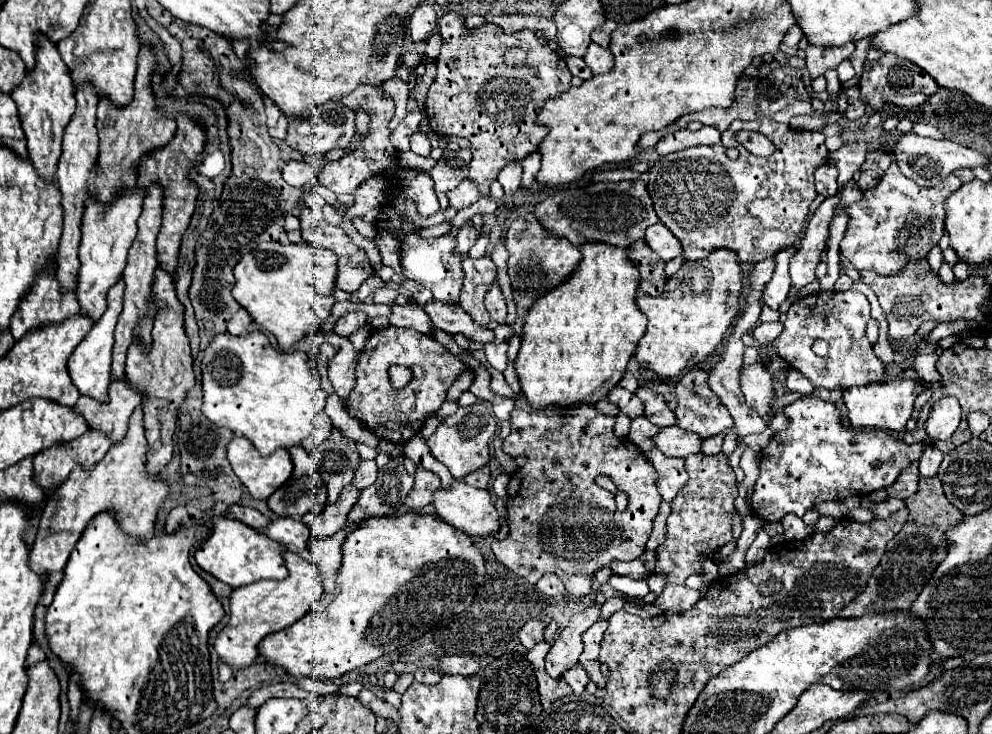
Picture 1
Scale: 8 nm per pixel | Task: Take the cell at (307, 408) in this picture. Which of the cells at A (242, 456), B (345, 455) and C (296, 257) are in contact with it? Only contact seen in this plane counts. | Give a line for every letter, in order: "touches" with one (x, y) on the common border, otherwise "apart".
A: touches (258, 450)
B: touches (323, 440)
C: touches (285, 351)

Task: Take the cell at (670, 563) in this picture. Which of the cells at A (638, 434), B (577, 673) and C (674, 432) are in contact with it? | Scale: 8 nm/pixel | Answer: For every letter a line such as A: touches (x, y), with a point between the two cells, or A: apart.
A: apart
B: apart
C: touches (692, 453)

